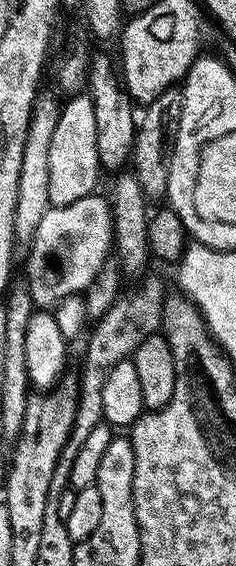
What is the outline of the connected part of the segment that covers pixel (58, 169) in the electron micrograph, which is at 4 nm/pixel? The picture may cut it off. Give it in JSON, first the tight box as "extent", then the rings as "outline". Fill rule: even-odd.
{"extent":[50,95,102,207],"outline":[[[76,95],[59,114],[60,122],[54,131],[53,143],[50,145],[50,203],[52,207],[70,207],[82,199],[97,192],[96,184],[102,178],[100,156],[98,155],[98,119],[94,119],[94,103],[87,95]]]}

